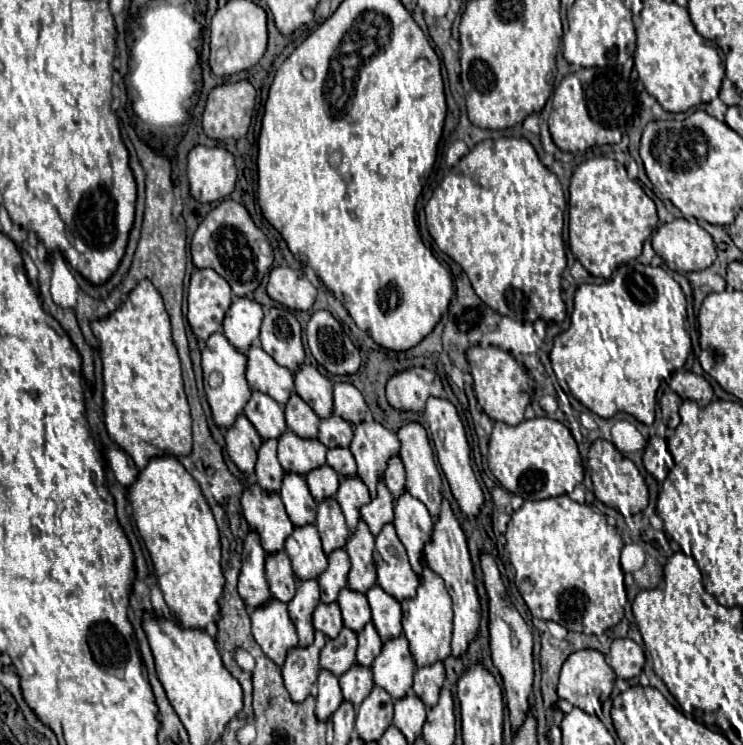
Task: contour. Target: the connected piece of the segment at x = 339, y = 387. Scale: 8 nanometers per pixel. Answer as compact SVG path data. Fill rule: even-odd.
M350 382L334 384L334 414L352 424L358 424L368 416L368 406L364 402L364 396L354 384Z

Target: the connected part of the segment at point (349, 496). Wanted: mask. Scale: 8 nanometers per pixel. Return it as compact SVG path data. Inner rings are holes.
M342 476L336 492L336 500L346 516L348 528L354 530L360 518L360 506L370 500L370 492L368 488L364 488L364 482L360 480L360 476L352 476L352 480L348 480L348 476Z

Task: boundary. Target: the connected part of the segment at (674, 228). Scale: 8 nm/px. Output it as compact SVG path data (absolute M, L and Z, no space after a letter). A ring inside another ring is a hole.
M684 218L662 224L652 234L652 248L664 258L666 266L676 272L704 270L716 260L712 236L702 226Z

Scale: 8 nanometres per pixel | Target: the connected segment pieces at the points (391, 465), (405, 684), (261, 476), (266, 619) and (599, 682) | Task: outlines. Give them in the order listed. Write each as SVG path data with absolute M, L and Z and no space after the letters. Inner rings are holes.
M392 456L392 460L388 460L388 468L384 470L384 482L394 498L398 498L404 492L406 476L404 476L404 466L400 456Z
M404 634L386 640L382 644L380 656L376 656L376 660L372 662L374 684L382 686L396 700L410 692L414 670L416 670L416 662L412 658Z
M264 440L262 442L262 446L258 450L258 460L256 460L254 474L258 478L258 484L264 490L278 492L278 488L282 484L284 470L280 468L280 462L276 458L276 440Z
M276 598L252 610L252 634L262 652L280 666L286 652L298 644L296 628L288 616L288 604Z
M578 650L570 654L562 666L560 682L558 682L558 696L562 700L568 700L576 708L582 708L588 714L596 714L596 706L602 706L610 698L614 680L616 680L616 674L606 664L604 654L600 654L598 650Z

